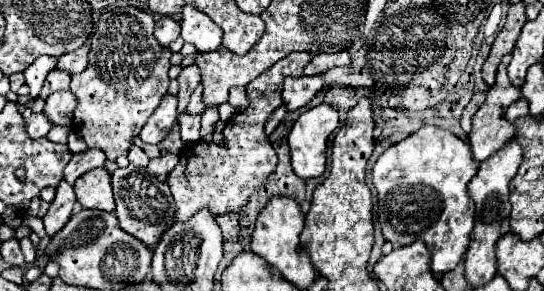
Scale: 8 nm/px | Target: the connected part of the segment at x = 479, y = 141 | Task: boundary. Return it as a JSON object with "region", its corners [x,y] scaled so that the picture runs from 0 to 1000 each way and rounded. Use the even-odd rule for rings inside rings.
{"region":[[[928,189],[921,203],[921,223],[917,223],[917,244],[914,244],[914,278],[910,292],[895,313],[895,340],[892,354],[881,368],[881,381],[869,395],[869,443],[862,457],[862,491],[866,491],[866,512],[869,512],[869,533],[877,553],[892,553],[895,540],[903,540],[903,526],[917,519],[925,498],[932,498],[932,485],[939,485],[947,471],[947,436],[925,402],[925,388],[932,381],[932,368],[939,354],[947,354],[954,333],[958,333],[958,313],[939,292],[936,265],[932,265],[932,230],[936,230],[936,210],[939,210],[939,189]]]}

